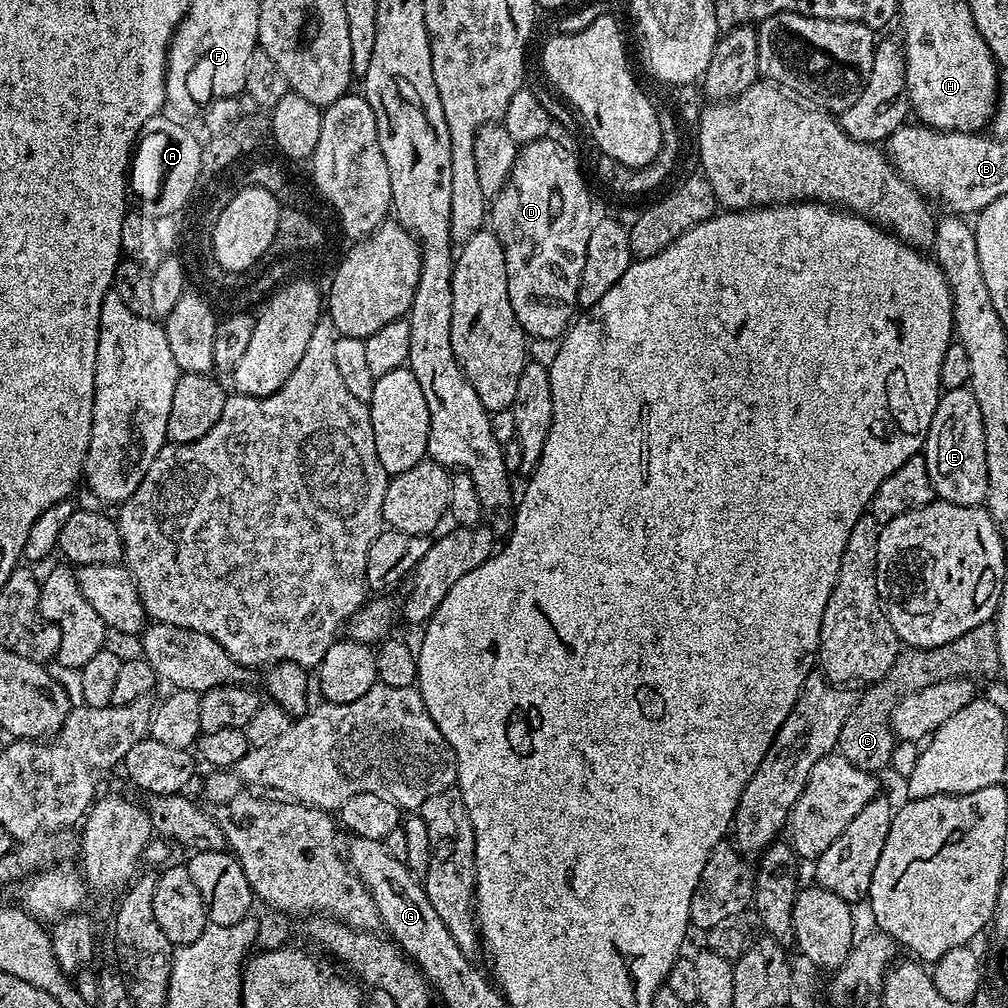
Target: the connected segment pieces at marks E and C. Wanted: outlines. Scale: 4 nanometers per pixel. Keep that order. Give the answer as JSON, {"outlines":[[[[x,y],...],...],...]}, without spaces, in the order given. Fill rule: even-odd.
{"outlines":[[[[965,386],[944,392],[934,410],[934,418],[928,427],[928,437],[924,439],[922,455],[926,470],[930,474],[932,489],[937,497],[958,506],[975,508],[983,505],[988,498],[986,482],[986,434],[982,430],[982,410],[978,410],[978,398],[974,398],[972,389]]],[[[989,622],[982,626],[974,626],[974,630],[966,630],[962,638],[954,638],[954,642],[946,642],[946,646],[933,648],[905,647],[894,666],[883,680],[877,680],[867,689],[865,696],[857,699],[850,718],[842,726],[842,734],[838,734],[836,743],[838,752],[852,763],[858,770],[880,774],[891,762],[894,745],[892,731],[892,711],[896,701],[905,695],[913,685],[916,688],[934,686],[943,680],[959,680],[961,678],[977,678],[976,676],[995,677],[1000,670],[998,654],[998,634],[995,623]]]]}

